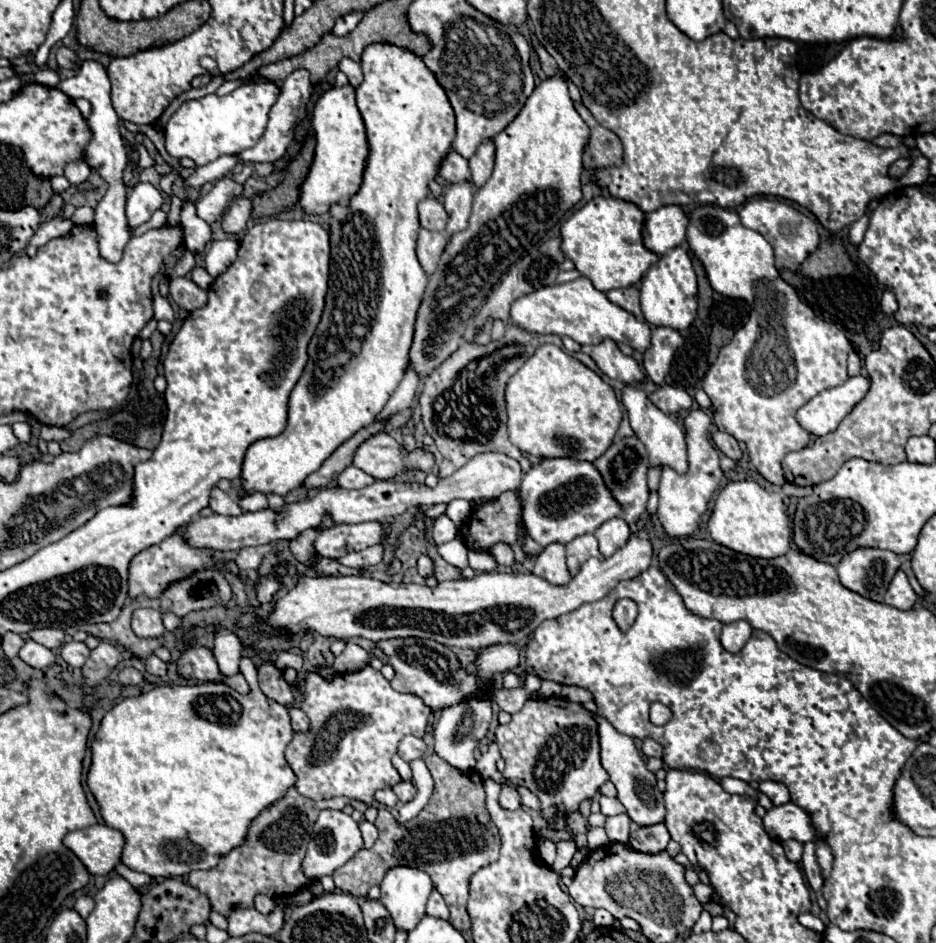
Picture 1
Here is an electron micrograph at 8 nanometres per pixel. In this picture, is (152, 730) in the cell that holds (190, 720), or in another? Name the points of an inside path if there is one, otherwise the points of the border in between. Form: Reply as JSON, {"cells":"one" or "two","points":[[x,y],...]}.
{"cells":"one","points":[[171,724]]}

